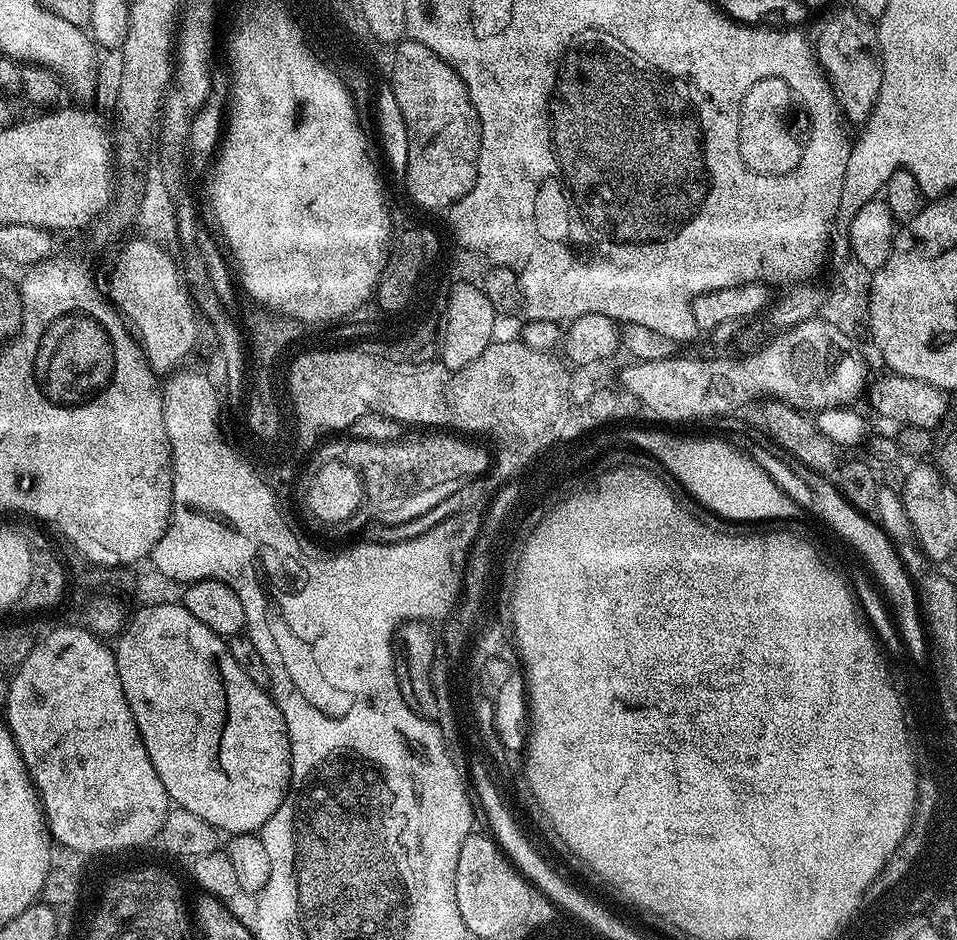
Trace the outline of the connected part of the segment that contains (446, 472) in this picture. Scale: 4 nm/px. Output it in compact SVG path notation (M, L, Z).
M428 436L425 440L408 440L405 444L392 442L387 448L353 444L351 459L365 471L367 485L364 496L372 496L372 512L380 512L380 522L396 524L416 519L438 506L460 487L484 476L490 468L489 450L487 452L479 448L479 443L471 444L471 439L465 439Z

